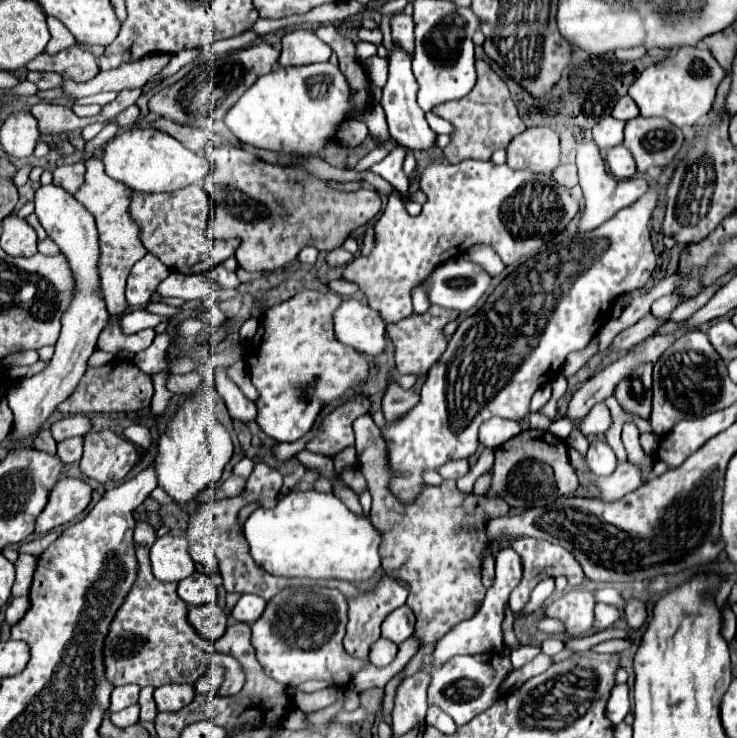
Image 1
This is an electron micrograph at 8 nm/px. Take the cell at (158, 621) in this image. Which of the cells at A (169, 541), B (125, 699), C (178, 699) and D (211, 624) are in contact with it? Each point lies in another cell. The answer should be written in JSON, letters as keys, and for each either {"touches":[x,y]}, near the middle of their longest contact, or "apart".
{"A":{"touches":[151,567]},"B":{"touches":[128,683]},"C":{"touches":[163,684]},"D":{"touches":[198,632]}}

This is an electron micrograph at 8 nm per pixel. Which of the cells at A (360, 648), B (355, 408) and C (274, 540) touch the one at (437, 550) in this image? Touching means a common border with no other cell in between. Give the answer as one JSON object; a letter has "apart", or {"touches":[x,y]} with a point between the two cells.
{"A":{"touches":[399,581]},"B":{"touches":[353,428]},"C":{"touches":[381,540]}}

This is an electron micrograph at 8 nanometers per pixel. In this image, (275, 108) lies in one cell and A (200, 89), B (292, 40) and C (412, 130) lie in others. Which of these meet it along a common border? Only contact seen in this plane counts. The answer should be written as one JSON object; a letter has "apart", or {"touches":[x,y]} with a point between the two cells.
{"A":{"touches":[247,90]},"B":{"touches":[303,65]},"C":{"touches":[386,122]}}

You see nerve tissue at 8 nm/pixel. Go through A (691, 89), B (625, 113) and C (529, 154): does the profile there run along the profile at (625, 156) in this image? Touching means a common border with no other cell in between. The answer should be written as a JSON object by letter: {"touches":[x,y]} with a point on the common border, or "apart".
{"A":"apart","B":"apart","C":"apart"}

